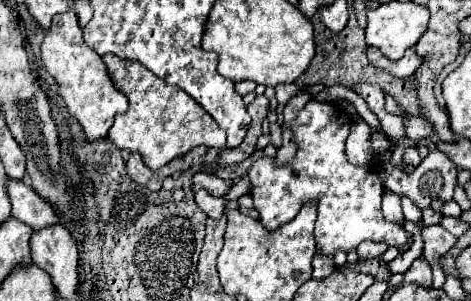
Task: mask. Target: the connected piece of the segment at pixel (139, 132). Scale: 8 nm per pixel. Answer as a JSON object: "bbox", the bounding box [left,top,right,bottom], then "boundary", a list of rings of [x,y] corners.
{"bbox":[103,55,225,169],"boundary":[[[103,55],[103,63],[109,71],[113,85],[129,99],[127,113],[117,115],[109,129],[109,139],[119,149],[141,153],[145,165],[151,169],[159,169],[199,145],[225,149],[225,133],[221,131],[221,127],[183,89],[173,85],[169,87],[159,77],[149,73],[141,63],[125,61],[117,55]]]}

